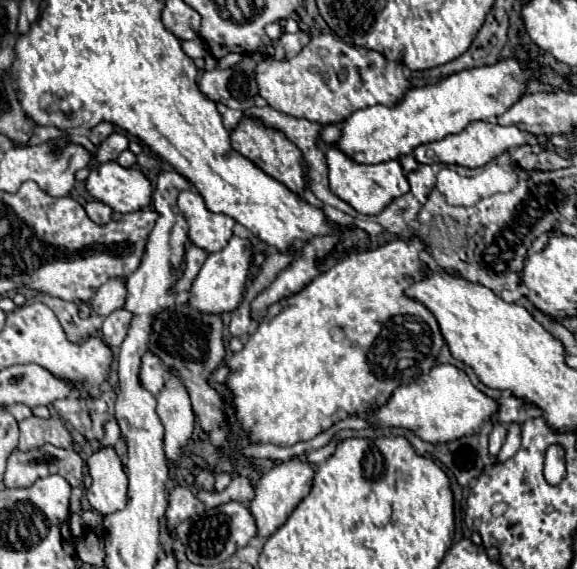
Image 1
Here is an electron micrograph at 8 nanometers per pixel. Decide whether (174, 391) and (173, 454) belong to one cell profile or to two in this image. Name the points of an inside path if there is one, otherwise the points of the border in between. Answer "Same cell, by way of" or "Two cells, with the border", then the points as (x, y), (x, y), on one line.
Same cell, by way of (180, 415), (172, 453)

